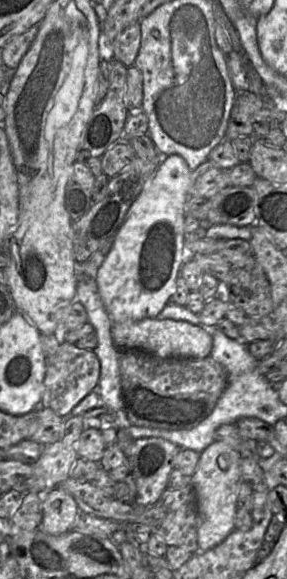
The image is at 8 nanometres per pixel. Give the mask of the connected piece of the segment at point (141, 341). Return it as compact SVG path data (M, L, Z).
M145 318L139 321L113 323L111 336L119 350L138 350L158 358L203 359L210 356L213 339L201 325L173 319Z

